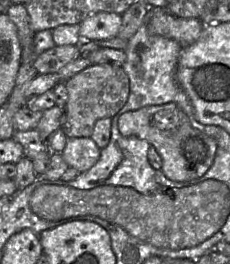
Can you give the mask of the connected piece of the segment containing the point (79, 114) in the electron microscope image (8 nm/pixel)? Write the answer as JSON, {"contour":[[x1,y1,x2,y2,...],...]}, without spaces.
{"contour":[[90,65,65,82,68,99,64,106,62,130,68,138,91,137,99,119,114,117,126,104,130,92,129,78,122,66]]}

